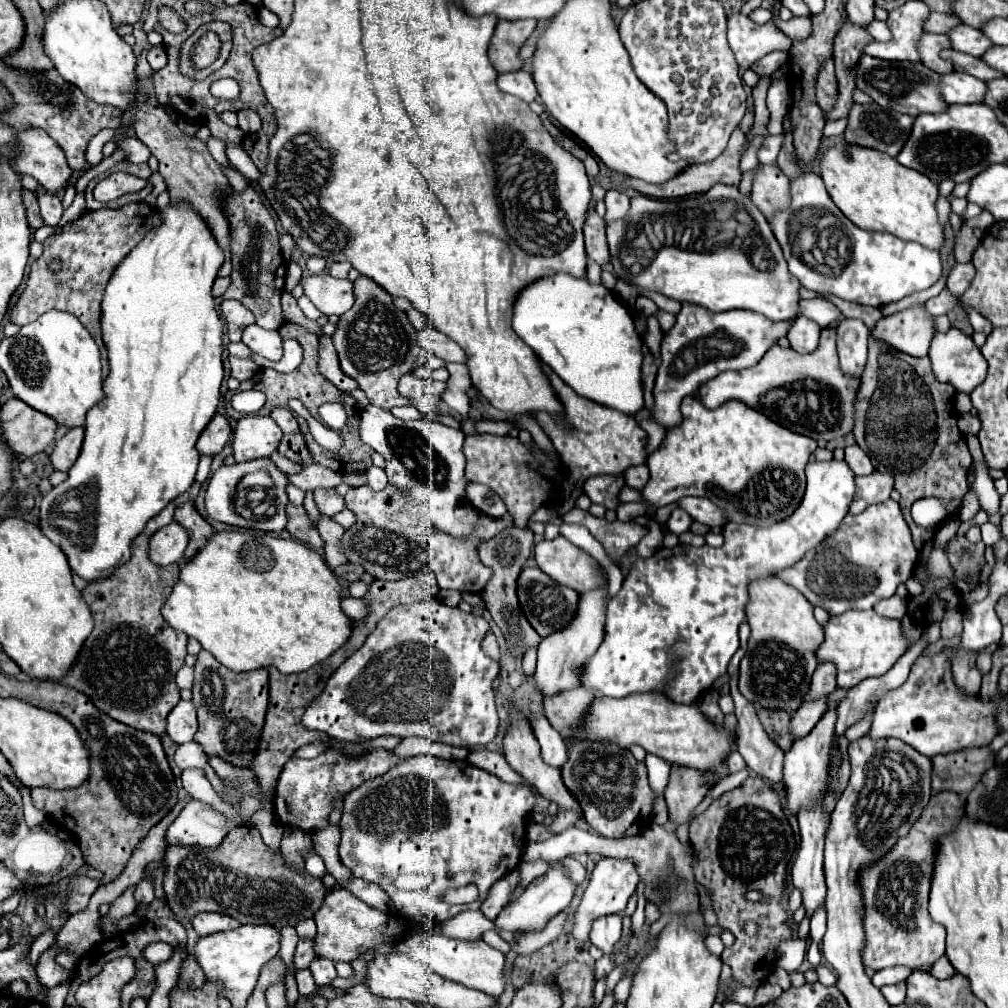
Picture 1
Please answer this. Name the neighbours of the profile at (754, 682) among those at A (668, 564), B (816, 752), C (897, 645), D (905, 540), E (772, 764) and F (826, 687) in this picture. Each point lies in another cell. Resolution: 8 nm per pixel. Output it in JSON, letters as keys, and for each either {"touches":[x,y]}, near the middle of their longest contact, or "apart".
{"A":{"touches":[748,593]},"B":"apart","C":{"touches":[819,645]},"D":{"touches":[795,588]},"E":{"touches":[738,668]},"F":{"touches":[810,682]}}

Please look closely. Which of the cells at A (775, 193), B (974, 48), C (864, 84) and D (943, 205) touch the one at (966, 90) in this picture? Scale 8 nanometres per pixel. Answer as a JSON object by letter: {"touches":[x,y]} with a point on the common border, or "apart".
{"A":"apart","B":"apart","C":{"touches":[939,91]},"D":"apart"}

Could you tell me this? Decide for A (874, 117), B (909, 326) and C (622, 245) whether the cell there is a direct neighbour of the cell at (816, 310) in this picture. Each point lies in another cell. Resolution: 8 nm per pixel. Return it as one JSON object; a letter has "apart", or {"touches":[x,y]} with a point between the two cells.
{"A":"apart","B":"apart","C":{"touches":[799,306]}}

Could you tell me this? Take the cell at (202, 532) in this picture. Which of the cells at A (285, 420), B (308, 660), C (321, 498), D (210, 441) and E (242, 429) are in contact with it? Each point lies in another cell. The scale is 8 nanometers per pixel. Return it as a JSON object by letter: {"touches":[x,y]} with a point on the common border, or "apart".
{"A":"apart","B":{"touches":[198,548]},"C":"apart","D":"apart","E":"apart"}

